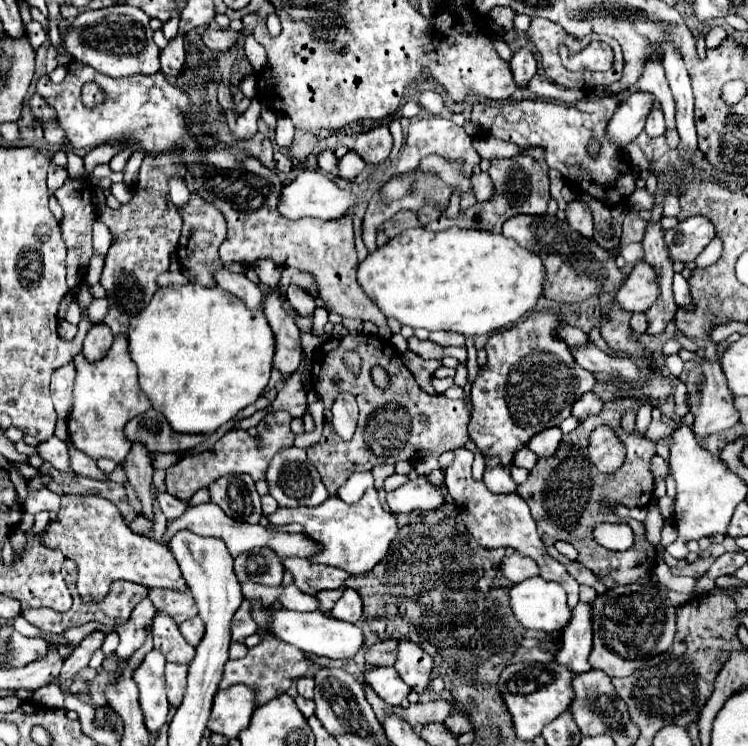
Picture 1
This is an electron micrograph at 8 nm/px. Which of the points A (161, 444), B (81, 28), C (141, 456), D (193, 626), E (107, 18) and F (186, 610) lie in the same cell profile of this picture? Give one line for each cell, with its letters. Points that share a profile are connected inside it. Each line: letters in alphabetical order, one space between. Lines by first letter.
A
B E
C
D
F

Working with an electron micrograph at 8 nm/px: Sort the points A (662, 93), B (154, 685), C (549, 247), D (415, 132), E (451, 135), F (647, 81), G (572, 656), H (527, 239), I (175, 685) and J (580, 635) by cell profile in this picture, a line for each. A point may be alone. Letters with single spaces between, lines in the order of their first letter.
A F
B
C H
D E
G J
I

